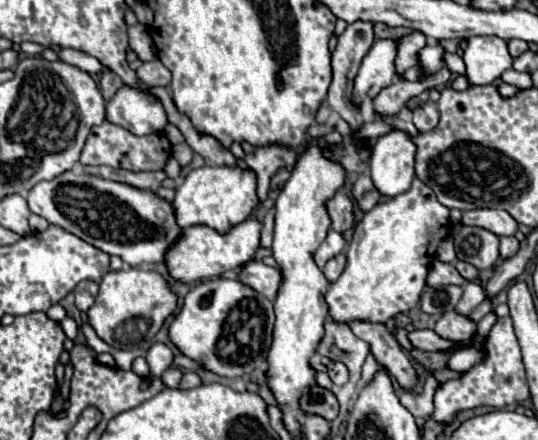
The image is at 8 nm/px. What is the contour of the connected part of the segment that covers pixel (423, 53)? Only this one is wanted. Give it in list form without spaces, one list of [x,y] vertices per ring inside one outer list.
[[[428,44],[424,50],[420,50],[420,60],[418,60],[418,64],[424,68],[426,76],[438,72],[438,70],[444,66],[442,54],[444,54],[444,50],[442,50],[438,44],[432,44],[432,46]]]

